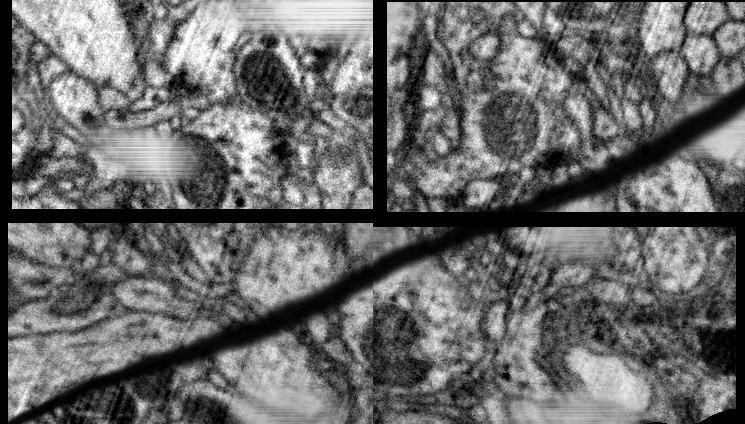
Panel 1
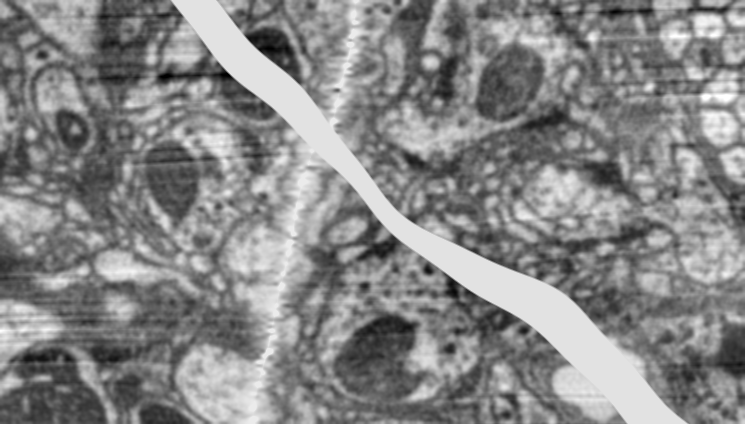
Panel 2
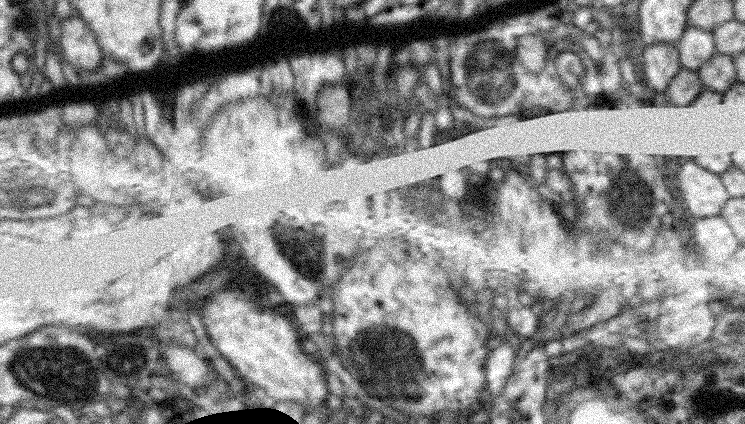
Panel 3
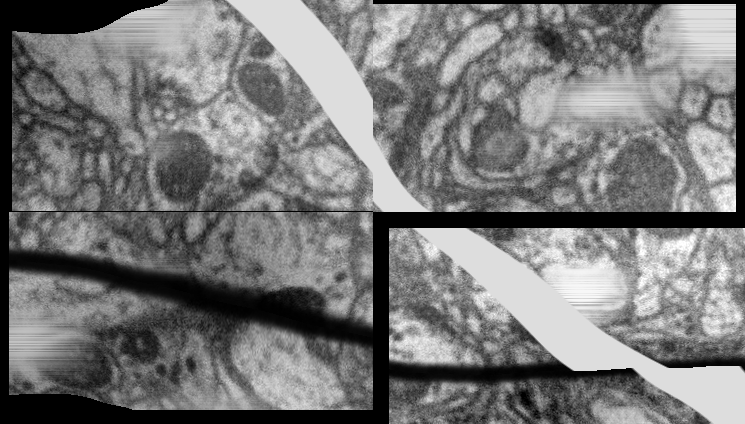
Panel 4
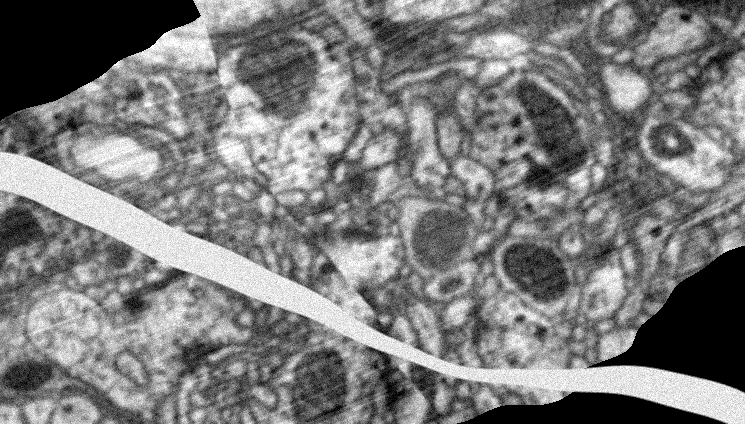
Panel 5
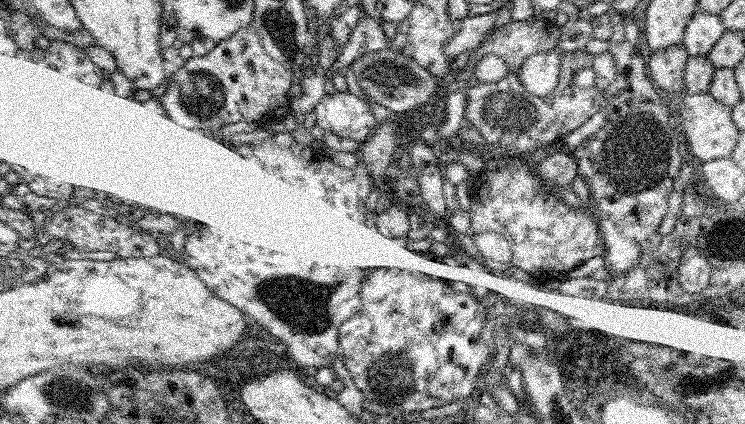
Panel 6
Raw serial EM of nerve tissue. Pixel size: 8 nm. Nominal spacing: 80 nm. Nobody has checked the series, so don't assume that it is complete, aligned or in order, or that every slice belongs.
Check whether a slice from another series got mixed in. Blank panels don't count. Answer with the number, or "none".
none

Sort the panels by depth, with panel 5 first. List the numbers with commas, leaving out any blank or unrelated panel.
5, 2, 1, 3, 4, 6

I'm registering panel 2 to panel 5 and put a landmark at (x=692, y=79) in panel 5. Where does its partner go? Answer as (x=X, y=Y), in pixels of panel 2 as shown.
(x=25, y=178)

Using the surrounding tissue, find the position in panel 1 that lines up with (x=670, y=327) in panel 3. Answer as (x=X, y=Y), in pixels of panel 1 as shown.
(x=661, y=269)

